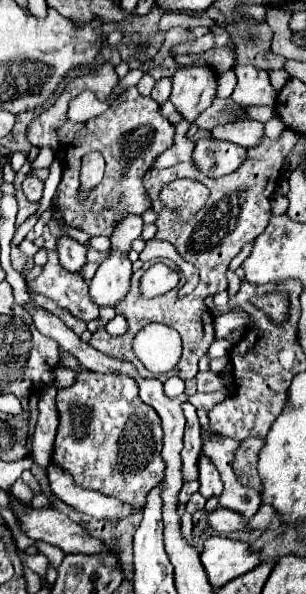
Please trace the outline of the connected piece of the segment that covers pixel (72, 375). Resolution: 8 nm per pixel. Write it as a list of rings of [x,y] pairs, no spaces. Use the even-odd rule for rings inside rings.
[[[58,363],[56,365],[56,387],[66,389],[66,387],[72,387],[74,383],[76,383],[76,371]]]

